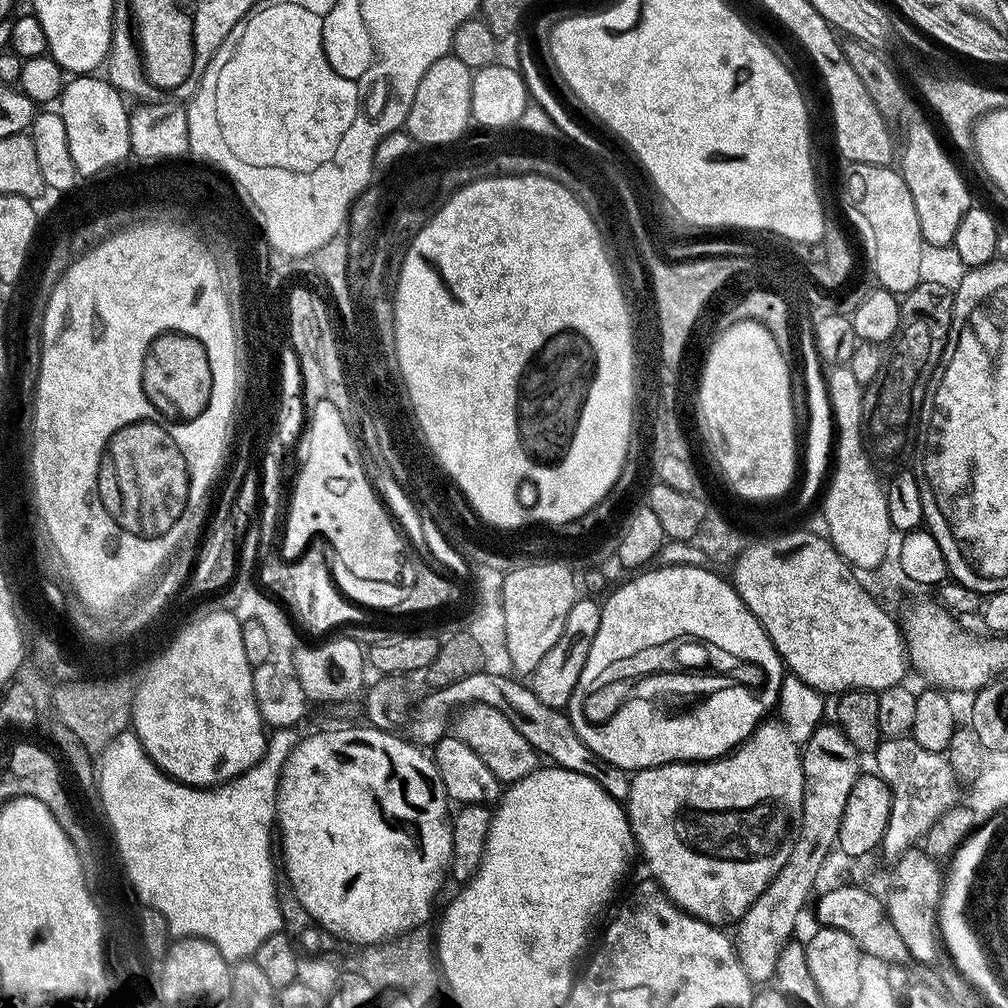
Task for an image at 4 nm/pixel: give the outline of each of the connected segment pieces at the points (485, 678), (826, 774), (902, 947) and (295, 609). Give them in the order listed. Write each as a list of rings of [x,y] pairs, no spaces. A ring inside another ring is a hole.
[[[483,670],[473,673],[460,681],[454,682],[445,688],[437,688],[429,691],[425,698],[416,708],[416,712],[408,726],[407,737],[413,743],[421,746],[434,746],[444,736],[449,735],[454,724],[454,713],[463,710],[469,705],[484,703],[500,710],[518,728],[524,738],[536,748],[541,757],[549,756],[551,763],[557,768],[586,772],[590,778],[600,783],[610,795],[624,798],[628,794],[630,776],[625,769],[616,768],[610,762],[606,762],[582,738],[572,729],[572,719],[567,711],[559,708],[546,706],[538,698],[538,694],[532,692],[527,683],[519,684],[519,679],[508,676],[499,676],[496,672]],[[456,708],[456,709],[455,709]],[[452,711],[453,714],[452,714]]]
[[[824,722],[802,750],[804,761],[804,814],[798,825],[790,858],[778,870],[778,874],[766,886],[754,903],[748,905],[746,914],[734,928],[736,959],[744,968],[749,980],[771,981],[776,976],[780,952],[793,939],[792,931],[800,920],[800,911],[808,899],[813,899],[815,879],[826,856],[837,847],[840,838],[840,823],[846,810],[846,798],[856,779],[862,774],[861,753],[853,746],[839,725]]]
[[[860,884],[843,885],[840,888],[823,892],[817,899],[816,914],[821,925],[840,929],[854,938],[861,951],[889,965],[895,966],[909,959],[906,944],[888,916],[887,907],[880,899]]]
[[[316,546],[309,547],[300,556],[288,560],[279,560],[276,556],[266,557],[264,569],[259,569],[258,576],[259,579],[260,576],[264,579],[263,587],[287,609],[291,619],[300,628],[302,626],[308,632],[328,632],[339,624],[356,626],[363,621],[360,619],[366,615],[365,609],[359,604],[352,603],[340,591],[332,573],[329,557],[324,557]]]

